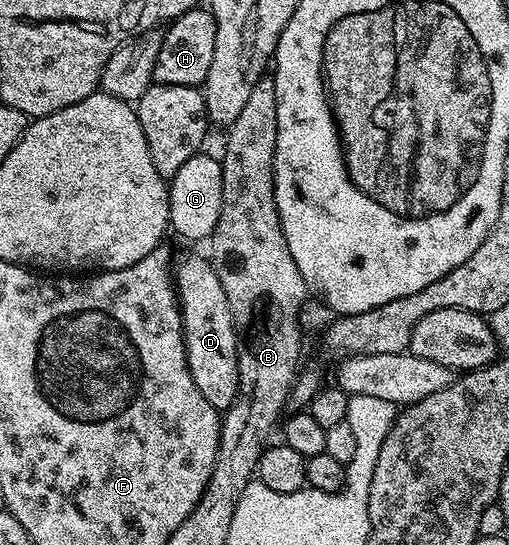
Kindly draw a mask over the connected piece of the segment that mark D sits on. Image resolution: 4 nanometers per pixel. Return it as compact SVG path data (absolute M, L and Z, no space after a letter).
M190 255L179 263L177 260L172 278L178 293L178 307L182 310L182 332L192 381L196 381L200 397L224 413L238 396L238 331L234 328L232 309L228 309L228 297L224 297L220 277L216 277L209 258Z

